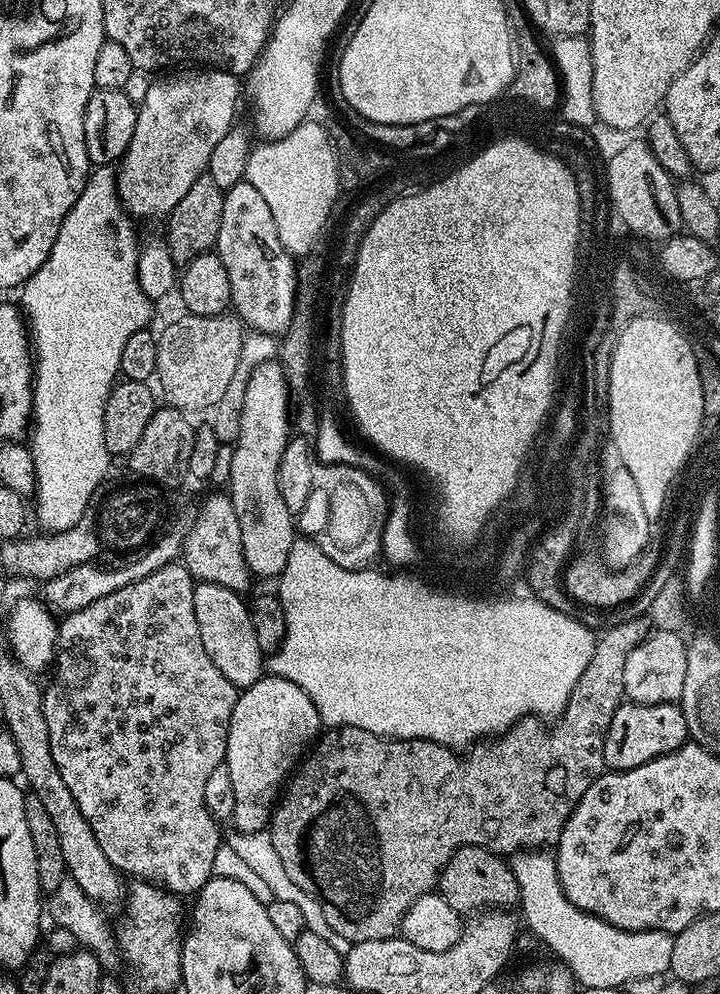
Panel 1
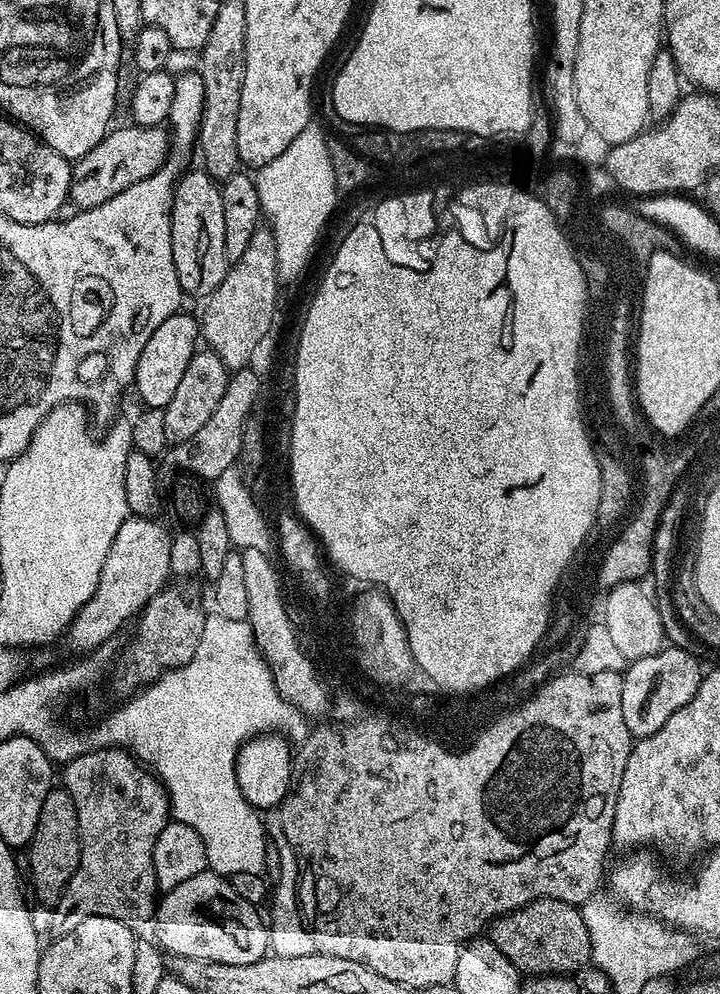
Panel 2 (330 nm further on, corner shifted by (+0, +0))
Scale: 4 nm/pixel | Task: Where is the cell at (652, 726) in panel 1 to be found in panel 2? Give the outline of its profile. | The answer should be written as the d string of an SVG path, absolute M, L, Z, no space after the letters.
M665 646L658 654L650 654L646 658L631 661L622 675L622 718L626 722L626 730L634 738L649 736L668 721L677 710L682 710L694 694L698 694L698 686L702 679L702 667L693 653L675 646Z

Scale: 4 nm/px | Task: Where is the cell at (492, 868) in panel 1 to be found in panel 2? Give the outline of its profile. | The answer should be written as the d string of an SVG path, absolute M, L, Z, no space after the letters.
M554 898L535 900L492 921L490 939L520 973L529 972L532 978L576 974L588 968L592 960L590 932L581 909Z

